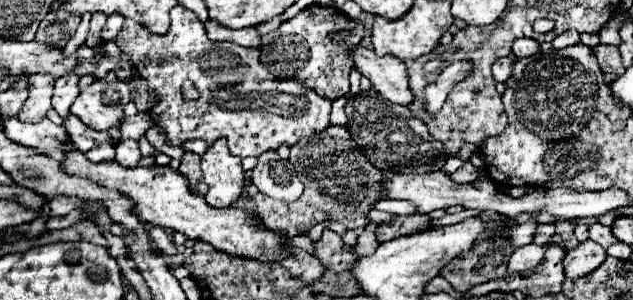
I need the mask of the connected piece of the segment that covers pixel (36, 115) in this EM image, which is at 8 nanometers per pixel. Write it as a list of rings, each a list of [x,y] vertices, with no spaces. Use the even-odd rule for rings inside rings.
[[[46,76],[46,86],[28,86],[28,98],[22,104],[18,118],[22,122],[38,122],[46,116],[46,112],[52,108],[50,98],[52,98],[52,86],[54,86],[54,76]]]

